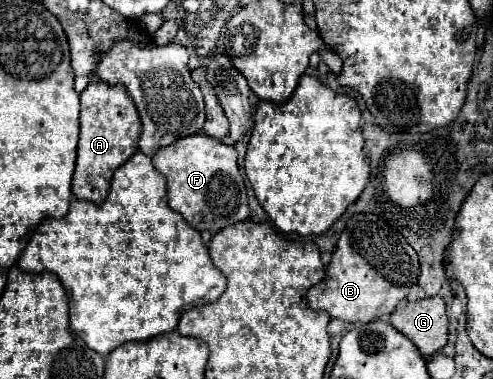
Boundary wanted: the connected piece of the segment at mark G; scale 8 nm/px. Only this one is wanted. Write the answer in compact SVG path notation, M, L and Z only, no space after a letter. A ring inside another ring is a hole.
M441 296L407 302L389 320L417 346L423 358L433 356L447 344L447 316Z

